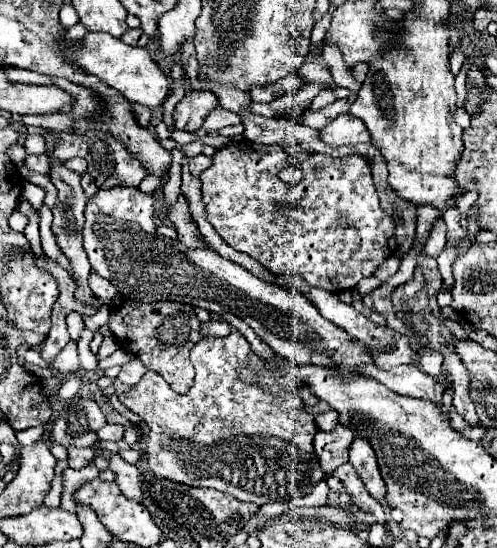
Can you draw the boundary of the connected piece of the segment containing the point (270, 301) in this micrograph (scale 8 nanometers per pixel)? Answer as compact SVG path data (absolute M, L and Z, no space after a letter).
M113 187L113 191L101 191L95 195L95 199L91 199L87 203L87 211L85 211L85 227L83 227L83 245L87 251L87 257L91 261L91 267L95 273L99 273L101 277L105 277L107 281L111 281L123 297L141 301L141 303L155 303L155 301L179 301L179 303L187 303L193 307L203 307L209 313L233 313L239 319L243 319L277 355L291 359L295 363L313 363L313 365L325 365L325 367L357 367L357 371L365 371L365 375L377 379L379 383L383 383L385 387L389 387L391 391L405 395L405 397L415 397L415 399L425 399L425 401L433 401L439 403L443 397L443 389L441 385L429 377L427 373L423 373L417 365L401 365L395 367L393 371L381 371L377 367L373 367L373 363L369 363L369 355L365 355L365 347L361 347L361 343L357 343L355 339L349 339L349 335L345 335L345 331L341 331L339 327L333 327L331 323L327 323L327 319L321 317L321 313L317 309L311 307L311 301L303 295L291 293L283 287L277 285L269 285L261 279L257 279L255 275L251 275L247 269L243 269L241 265L223 259L221 255L217 255L211 249L187 249L183 243L167 239L167 237L159 237L155 231L155 219L153 219L153 205L155 199L153 195L145 195L135 187Z

